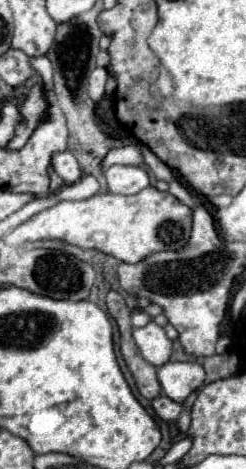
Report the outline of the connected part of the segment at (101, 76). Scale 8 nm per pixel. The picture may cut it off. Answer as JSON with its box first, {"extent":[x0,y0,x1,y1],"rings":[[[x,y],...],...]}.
{"extent":[89,68,109,102],"rings":[[[95,68],[89,78],[89,96],[97,102],[105,94],[105,82],[109,78],[109,72],[105,68]]]}

